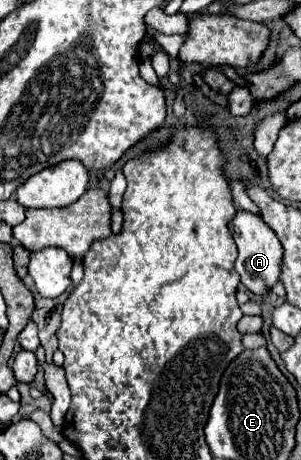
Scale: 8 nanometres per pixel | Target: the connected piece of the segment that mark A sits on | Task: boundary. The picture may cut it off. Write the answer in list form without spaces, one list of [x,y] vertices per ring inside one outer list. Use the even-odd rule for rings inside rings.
[[[237,211],[237,215],[231,221],[231,229],[233,229],[237,249],[239,249],[235,269],[241,275],[241,283],[249,291],[253,291],[255,295],[263,297],[279,281],[281,261],[283,261],[283,247],[281,247],[277,235],[273,233],[273,229],[261,217],[257,217],[249,211]]]

